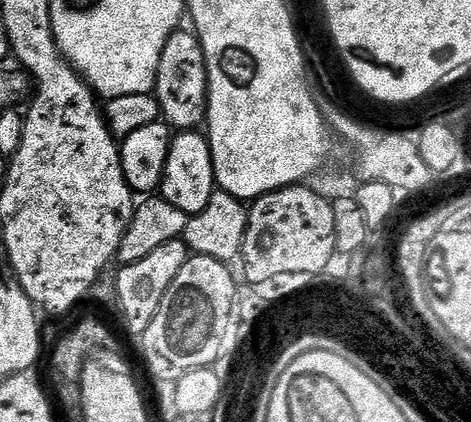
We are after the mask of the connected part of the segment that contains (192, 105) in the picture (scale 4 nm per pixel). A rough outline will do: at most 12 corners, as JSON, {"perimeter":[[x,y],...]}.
{"perimeter":[[177,30],[156,63],[154,95],[173,129],[208,114],[195,31]]}

